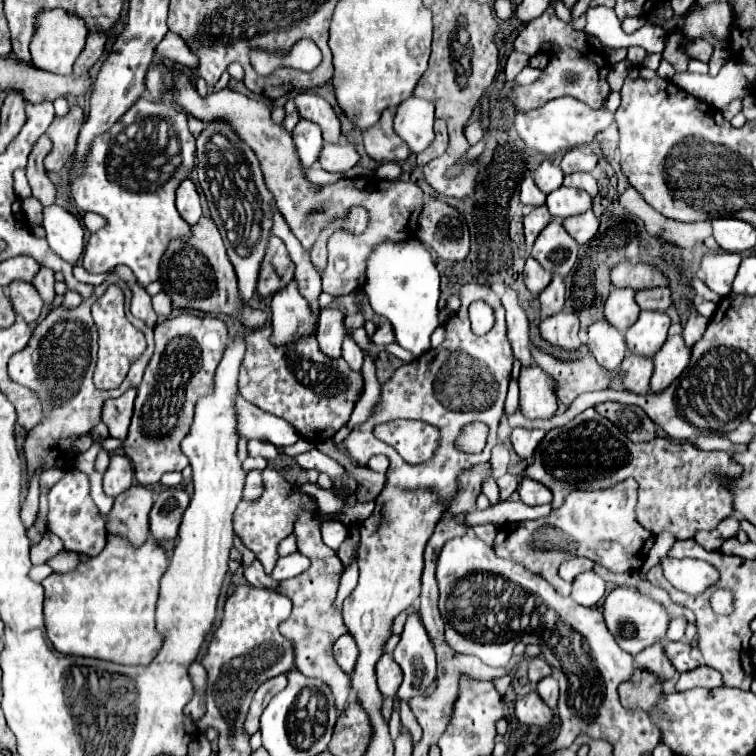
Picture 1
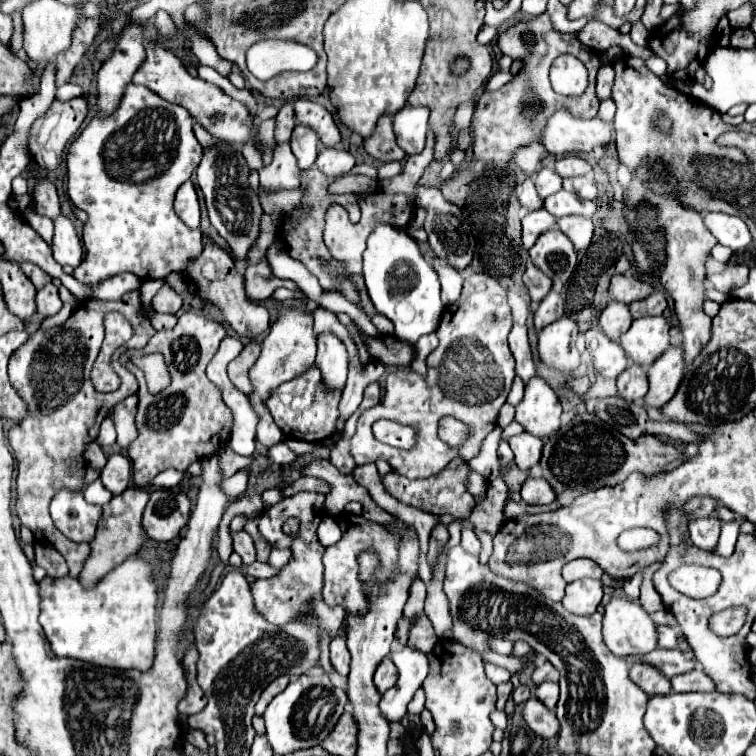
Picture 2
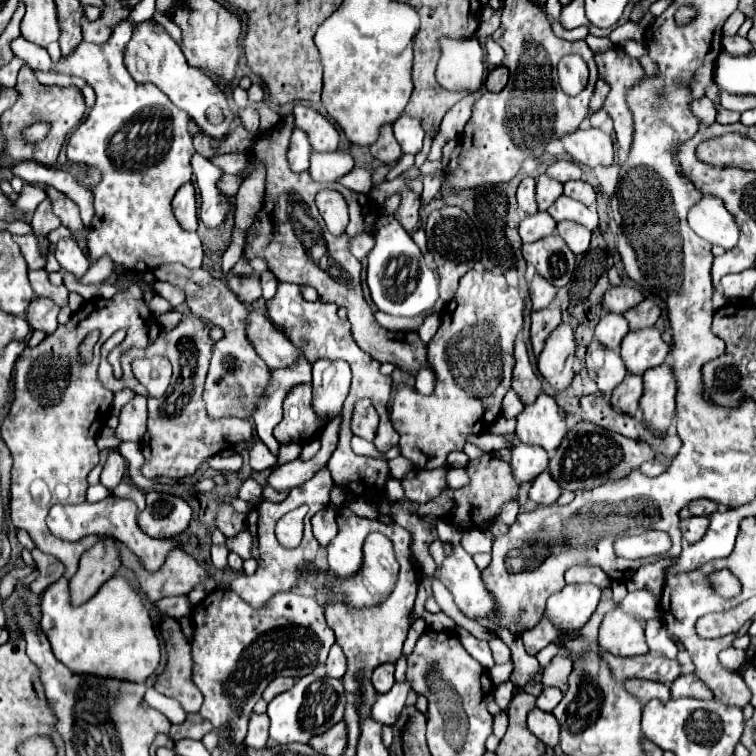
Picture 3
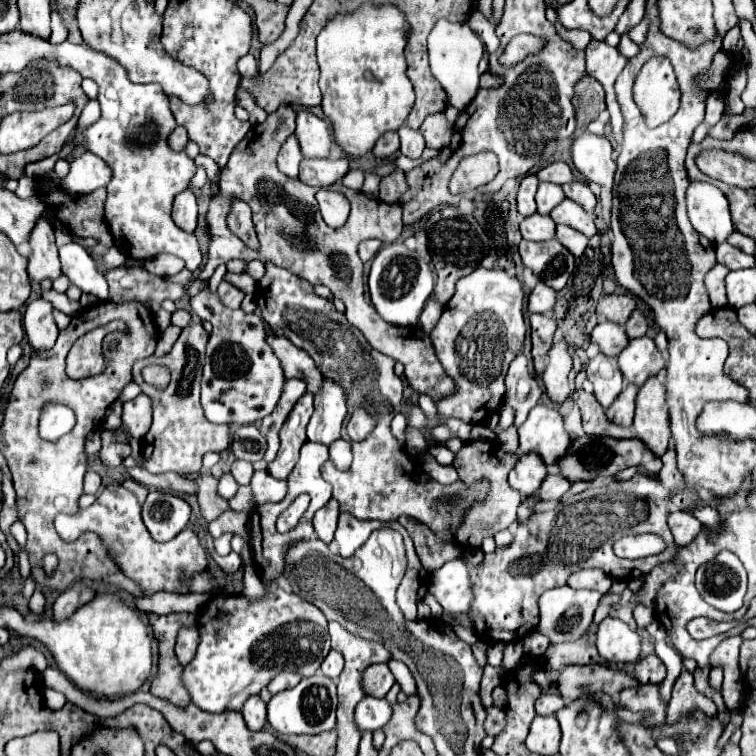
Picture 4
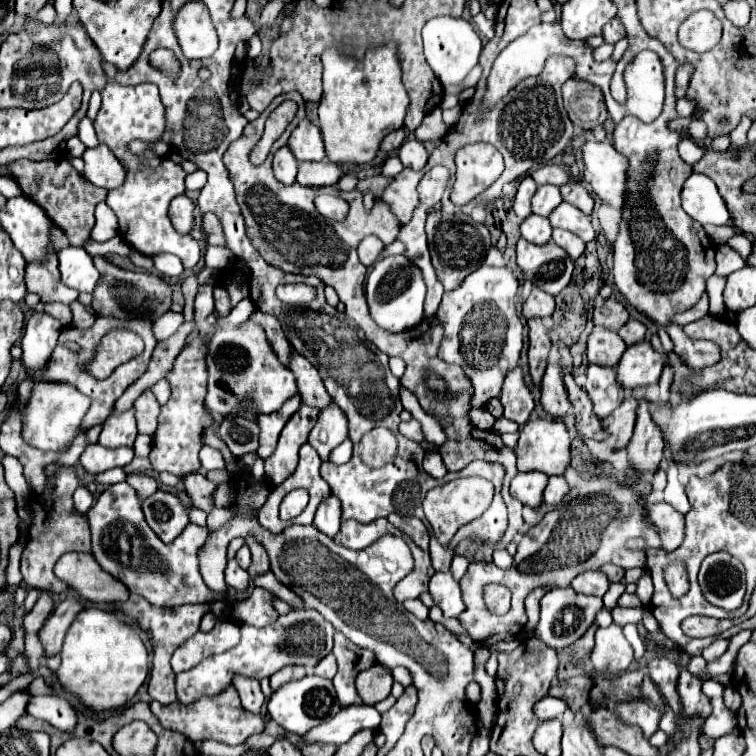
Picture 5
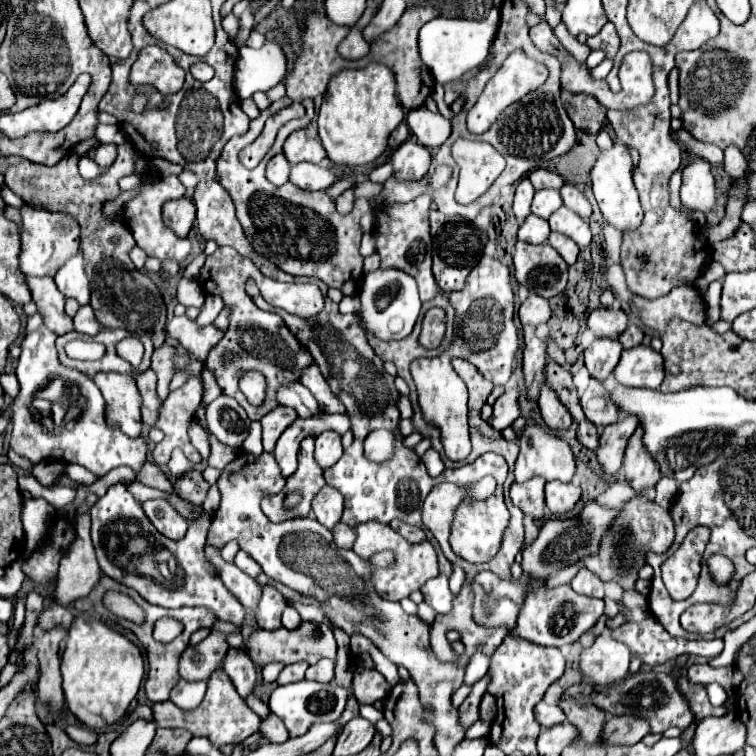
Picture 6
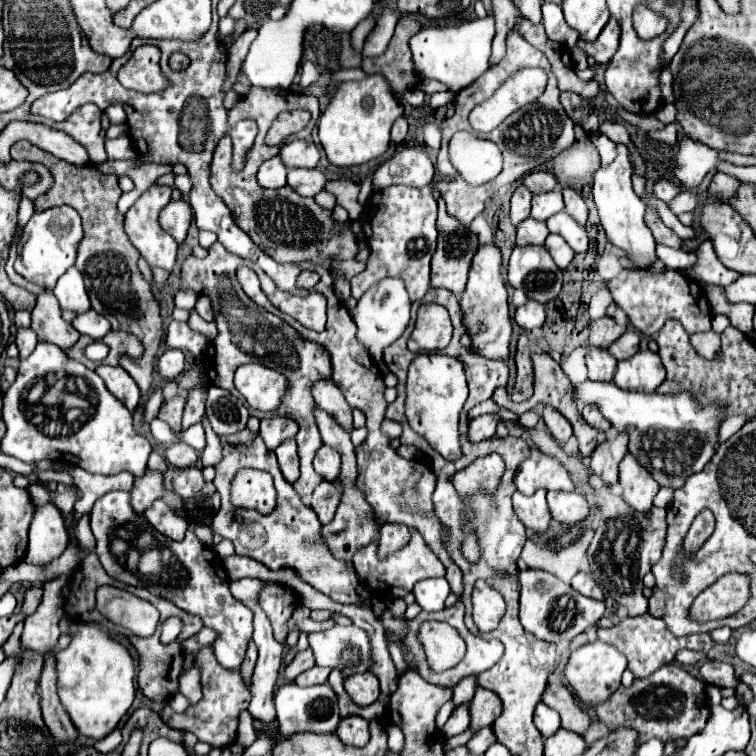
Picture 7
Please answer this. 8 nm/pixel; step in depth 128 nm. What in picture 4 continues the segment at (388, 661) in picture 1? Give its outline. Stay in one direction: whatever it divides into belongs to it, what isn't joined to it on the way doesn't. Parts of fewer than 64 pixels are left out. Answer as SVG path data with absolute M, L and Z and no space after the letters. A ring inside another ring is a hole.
M372 664L362 674L362 688L368 696L384 698L392 686L394 686L394 676L388 664Z

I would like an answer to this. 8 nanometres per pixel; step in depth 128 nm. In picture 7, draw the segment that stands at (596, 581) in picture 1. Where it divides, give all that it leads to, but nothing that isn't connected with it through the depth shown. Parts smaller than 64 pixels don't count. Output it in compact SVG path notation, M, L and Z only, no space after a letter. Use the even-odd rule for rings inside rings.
M544 570L520 572L520 622L528 632L546 642L570 642L586 628L594 626L604 616L604 602L582 596L572 590L570 584L558 580L554 574ZM468 676L460 684L456 684L454 696L452 696L454 706L458 708L462 704L468 704L472 700L472 696L474 696L474 688L476 688L476 676Z

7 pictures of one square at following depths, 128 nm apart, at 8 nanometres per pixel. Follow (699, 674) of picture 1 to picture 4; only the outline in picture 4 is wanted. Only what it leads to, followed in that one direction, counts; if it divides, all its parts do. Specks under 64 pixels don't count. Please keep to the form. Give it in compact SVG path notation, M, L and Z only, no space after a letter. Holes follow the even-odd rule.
M684 670L672 690L672 700L668 704L668 716L666 716L667 724L676 724L676 720L680 720L680 716L688 716L690 713L702 711L706 716L716 716L718 708L716 704L704 696L702 692L696 690L694 686L694 676Z

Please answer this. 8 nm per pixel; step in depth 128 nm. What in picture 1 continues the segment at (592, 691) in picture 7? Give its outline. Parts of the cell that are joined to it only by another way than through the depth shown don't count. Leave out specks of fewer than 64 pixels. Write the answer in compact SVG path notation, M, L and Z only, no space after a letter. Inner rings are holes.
M614 588L608 594L602 608L604 608L604 620L608 632L614 636L618 646L632 656L636 656L648 646L662 642L666 636L666 628L670 622L666 610L658 602L650 600L648 596L642 596L636 588Z

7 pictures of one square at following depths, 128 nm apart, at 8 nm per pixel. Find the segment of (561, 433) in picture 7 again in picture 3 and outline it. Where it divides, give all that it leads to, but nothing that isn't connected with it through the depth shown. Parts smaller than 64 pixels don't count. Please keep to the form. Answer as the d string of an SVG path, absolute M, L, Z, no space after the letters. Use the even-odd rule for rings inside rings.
M560 324L546 340L546 346L538 358L540 374L556 392L564 392L572 384L574 348L574 330L568 324Z

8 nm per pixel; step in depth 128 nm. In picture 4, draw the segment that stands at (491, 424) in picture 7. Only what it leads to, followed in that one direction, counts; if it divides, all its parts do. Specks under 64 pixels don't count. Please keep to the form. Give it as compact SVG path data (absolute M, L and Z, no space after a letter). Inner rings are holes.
M520 352L516 360L510 364L510 370L506 374L506 394L504 394L504 402L512 406L516 414L514 426L520 426L526 420L530 408L538 404L540 394L542 390L538 388L538 382L528 372L528 360Z

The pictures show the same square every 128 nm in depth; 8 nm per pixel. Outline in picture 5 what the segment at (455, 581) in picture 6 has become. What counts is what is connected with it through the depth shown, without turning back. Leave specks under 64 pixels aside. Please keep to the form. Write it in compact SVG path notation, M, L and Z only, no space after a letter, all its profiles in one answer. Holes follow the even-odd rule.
M455 555L453 557L450 566L450 571L457 581L459 581L462 578L462 576L464 576L469 564L470 562L463 556Z

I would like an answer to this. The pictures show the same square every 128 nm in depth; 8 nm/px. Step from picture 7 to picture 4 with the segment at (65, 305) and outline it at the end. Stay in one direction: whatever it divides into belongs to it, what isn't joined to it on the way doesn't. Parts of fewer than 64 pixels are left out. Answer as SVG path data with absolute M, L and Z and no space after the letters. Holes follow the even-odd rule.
M74 242L62 246L60 260L62 260L62 272L68 276L68 280L74 286L78 286L82 292L90 292L98 296L100 300L106 300L108 296L106 278L96 270L96 262L80 244Z

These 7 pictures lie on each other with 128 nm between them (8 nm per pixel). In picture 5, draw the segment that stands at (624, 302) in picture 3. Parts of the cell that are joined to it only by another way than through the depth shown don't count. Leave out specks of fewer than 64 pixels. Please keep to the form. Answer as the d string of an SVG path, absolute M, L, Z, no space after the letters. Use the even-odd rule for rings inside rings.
M608 298L600 308L594 308L592 322L594 326L602 326L606 330L620 330L628 320L628 310L616 298Z

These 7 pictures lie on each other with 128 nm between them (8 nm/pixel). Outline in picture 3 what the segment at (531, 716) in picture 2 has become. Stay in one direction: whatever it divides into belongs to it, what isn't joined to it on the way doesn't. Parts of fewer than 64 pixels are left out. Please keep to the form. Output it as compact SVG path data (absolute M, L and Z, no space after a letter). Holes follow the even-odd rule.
M534 708L530 714L528 714L528 728L530 732L540 740L544 742L546 746L554 748L558 744L558 734L560 734L560 726L554 718L554 714L550 712L544 712L544 710L538 710Z

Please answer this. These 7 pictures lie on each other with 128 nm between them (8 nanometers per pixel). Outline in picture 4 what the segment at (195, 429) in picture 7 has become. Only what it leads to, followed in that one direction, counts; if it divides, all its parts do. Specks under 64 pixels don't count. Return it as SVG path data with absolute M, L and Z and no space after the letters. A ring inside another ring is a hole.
M222 474L220 476L220 484L218 484L218 490L220 490L220 496L224 496L226 500L232 496L232 494L236 494L238 492L238 484L236 484L236 480L232 478L232 474Z

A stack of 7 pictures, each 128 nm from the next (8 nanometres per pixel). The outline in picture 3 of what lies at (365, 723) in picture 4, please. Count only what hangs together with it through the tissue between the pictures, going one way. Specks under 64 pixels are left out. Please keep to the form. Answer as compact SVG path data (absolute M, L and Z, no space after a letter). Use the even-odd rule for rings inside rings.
M404 682L404 684L394 684L394 688L386 694L378 694L370 708L370 718L380 724L392 726L404 708L408 690L410 690L410 684Z

